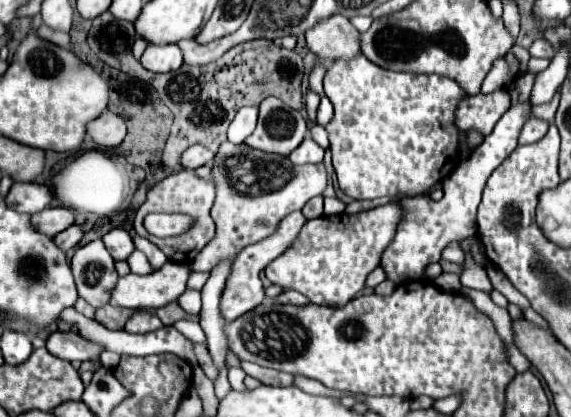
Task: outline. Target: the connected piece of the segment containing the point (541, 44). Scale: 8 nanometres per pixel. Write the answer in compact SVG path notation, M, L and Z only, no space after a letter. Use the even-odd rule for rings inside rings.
M539 38L539 40L535 40L535 42L531 44L529 54L535 56L535 58L553 58L553 48L551 48L549 42L545 42L545 40Z

